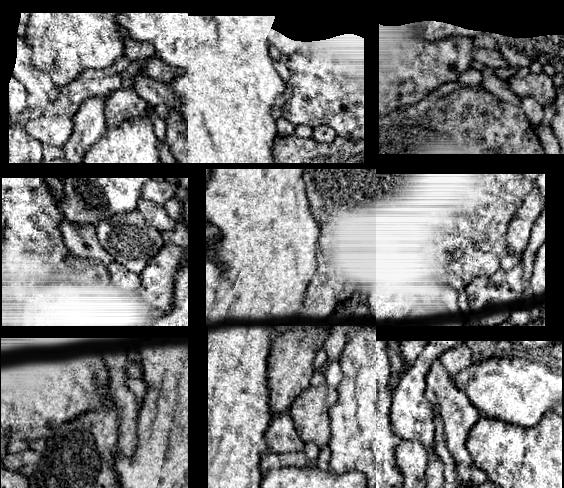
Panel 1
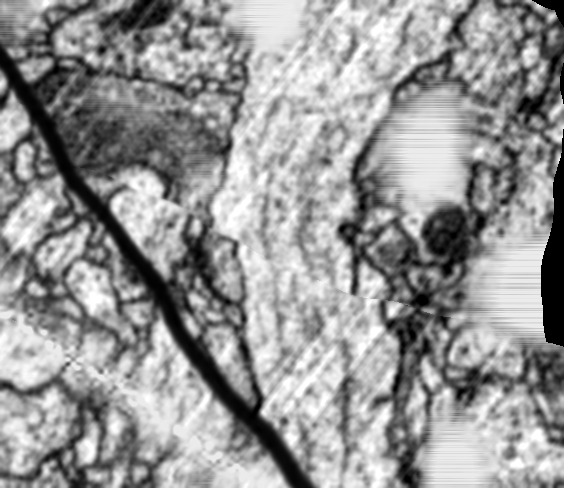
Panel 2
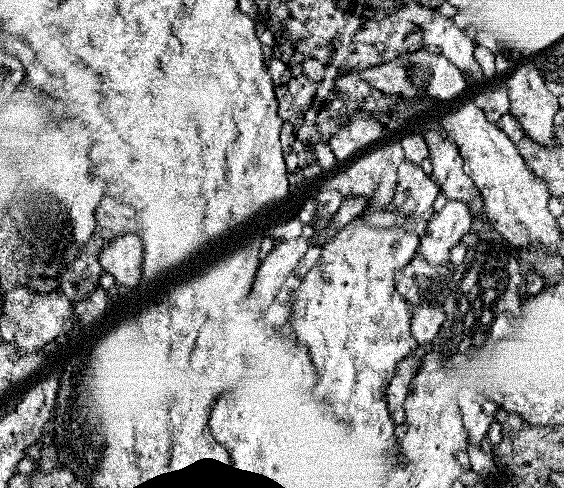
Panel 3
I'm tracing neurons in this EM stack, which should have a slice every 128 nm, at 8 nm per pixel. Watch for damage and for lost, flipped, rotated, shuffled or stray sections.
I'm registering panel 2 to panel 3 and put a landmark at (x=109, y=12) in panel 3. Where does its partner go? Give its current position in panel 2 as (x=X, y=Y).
(x=399, y=27)

